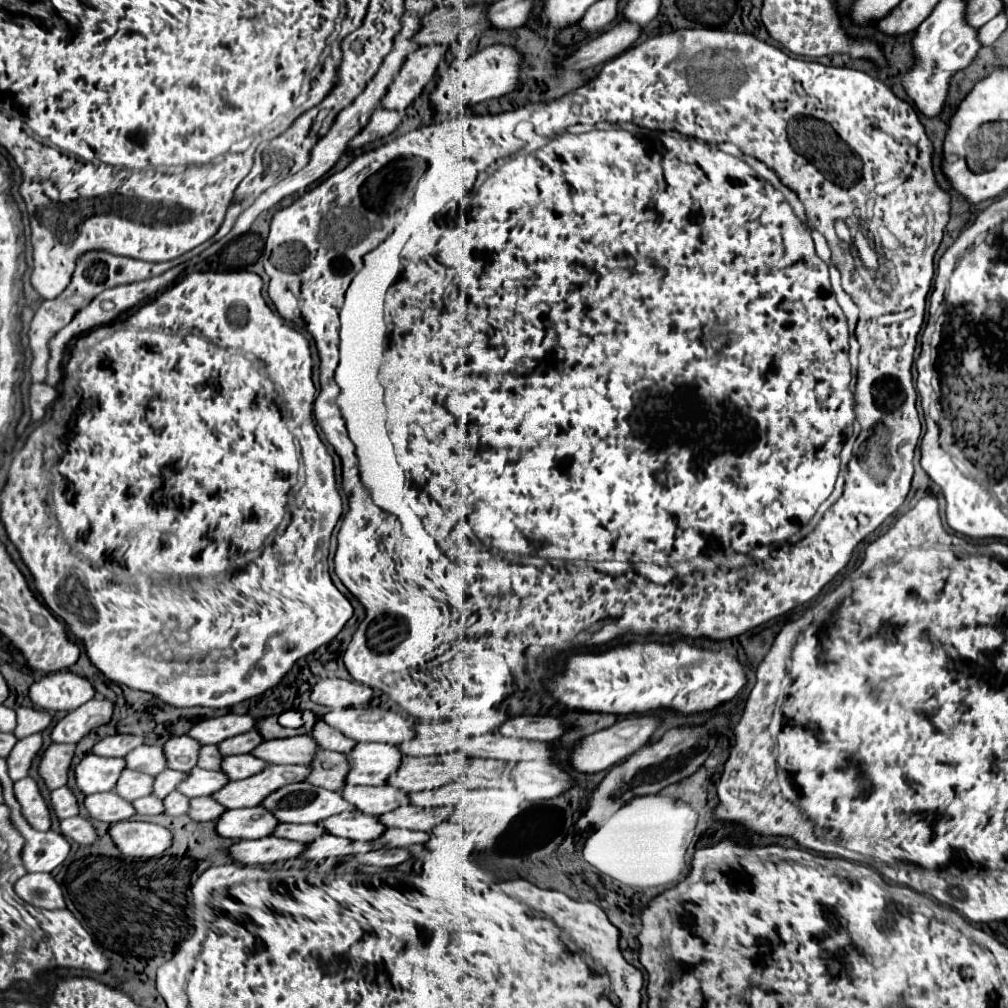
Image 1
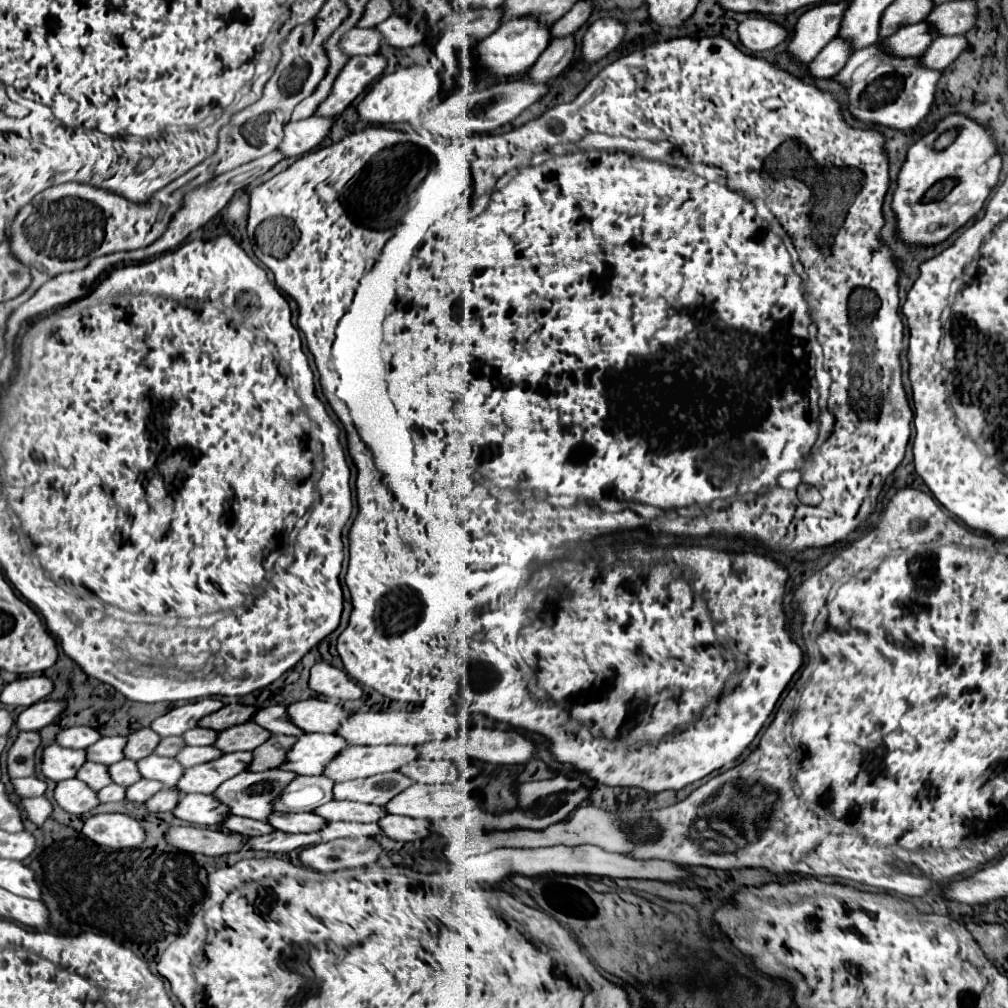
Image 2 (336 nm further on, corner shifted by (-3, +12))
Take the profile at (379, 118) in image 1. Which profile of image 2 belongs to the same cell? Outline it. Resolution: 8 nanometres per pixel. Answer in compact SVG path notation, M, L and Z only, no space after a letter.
M308 117L304 121L288 123L284 127L284 143L280 145L280 151L286 157L300 157L308 151L314 151L332 131L336 117Z

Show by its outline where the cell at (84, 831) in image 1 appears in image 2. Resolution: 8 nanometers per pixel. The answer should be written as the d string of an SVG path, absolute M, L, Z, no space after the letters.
M32 797L32 799L22 799L20 807L26 811L28 819L34 821L36 825L44 825L44 821L52 815L54 807L46 797Z

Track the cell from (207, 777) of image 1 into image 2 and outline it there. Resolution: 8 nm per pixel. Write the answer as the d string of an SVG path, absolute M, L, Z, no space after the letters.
M150 755L148 759L140 759L138 767L144 779L162 781L166 787L176 787L176 783L186 771L186 767L182 767L174 757L160 757L160 755Z

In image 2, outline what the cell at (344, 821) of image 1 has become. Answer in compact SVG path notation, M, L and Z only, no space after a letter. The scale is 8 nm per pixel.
M276 811L272 819L268 819L272 827L286 833L316 833L328 825L328 821L316 813L282 813Z

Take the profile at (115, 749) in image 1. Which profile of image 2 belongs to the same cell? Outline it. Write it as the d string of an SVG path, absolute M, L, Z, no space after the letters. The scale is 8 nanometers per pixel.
M70 727L70 729L62 729L56 737L58 745L70 747L70 749L86 749L90 745L94 745L102 735L92 729L92 727Z

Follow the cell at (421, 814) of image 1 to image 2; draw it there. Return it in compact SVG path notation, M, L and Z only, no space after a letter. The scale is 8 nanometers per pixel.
M332 801L326 805L320 805L314 813L322 815L328 821L380 821L388 815L388 811L380 805L366 805L366 803L354 803L354 801Z

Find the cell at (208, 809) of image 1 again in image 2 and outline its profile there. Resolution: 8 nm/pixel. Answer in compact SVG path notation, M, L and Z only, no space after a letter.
M174 787L174 789L162 789L158 791L154 797L150 797L146 801L146 807L148 811L152 813L158 813L158 811L172 811L180 801L180 791Z

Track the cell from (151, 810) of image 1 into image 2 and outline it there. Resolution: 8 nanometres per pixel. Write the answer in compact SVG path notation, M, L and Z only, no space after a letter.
M112 783L112 785L104 787L104 789L100 789L98 795L100 795L100 801L102 803L108 803L108 801L124 801L126 799L126 787L120 787L120 785Z

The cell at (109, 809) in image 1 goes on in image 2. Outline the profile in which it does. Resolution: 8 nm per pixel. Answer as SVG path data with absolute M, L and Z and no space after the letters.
M66 779L60 781L56 785L54 791L54 799L58 801L58 805L74 815L84 815L90 813L94 807L100 805L98 793L94 789L90 789L84 781L80 779Z

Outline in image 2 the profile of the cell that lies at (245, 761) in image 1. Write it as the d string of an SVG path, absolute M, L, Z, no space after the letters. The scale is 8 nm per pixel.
M214 745L210 747L184 747L176 759L180 763L184 763L184 767L194 767L194 765L200 765L200 763L208 763L208 761L214 761L218 757L222 757L224 753L220 749L216 749Z

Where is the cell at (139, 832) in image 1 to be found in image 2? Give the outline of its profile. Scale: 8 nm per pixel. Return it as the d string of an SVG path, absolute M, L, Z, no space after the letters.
M126 813L92 815L86 819L82 833L94 843L112 849L134 849L146 839L144 827Z

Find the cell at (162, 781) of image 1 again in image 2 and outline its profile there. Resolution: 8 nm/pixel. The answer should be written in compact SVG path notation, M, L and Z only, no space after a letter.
M122 759L120 763L110 765L110 771L112 771L112 781L122 787L130 787L142 779L142 775L138 771L138 763L132 759Z

